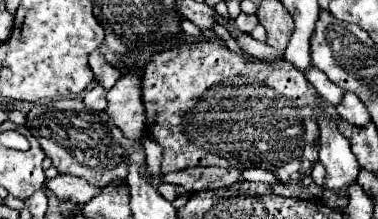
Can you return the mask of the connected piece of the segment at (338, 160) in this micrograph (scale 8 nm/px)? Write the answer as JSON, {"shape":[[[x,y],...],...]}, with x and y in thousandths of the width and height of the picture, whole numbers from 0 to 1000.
{"shape":[[[841,525],[841,571],[852,580],[847,616],[847,744],[862,772],[857,854],[884,872],[889,890],[921,900],[921,854],[942,836],[952,790],[947,735],[926,689],[921,635],[894,607],[889,562],[873,553],[862,525]]]}

